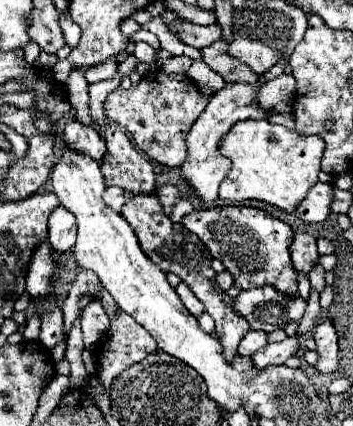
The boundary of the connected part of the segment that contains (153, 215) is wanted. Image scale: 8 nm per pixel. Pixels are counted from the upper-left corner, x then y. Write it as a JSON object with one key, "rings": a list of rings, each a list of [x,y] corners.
{"rings":[[[142,194],[142,196],[134,196],[124,208],[122,208],[122,216],[130,222],[130,226],[134,228],[142,250],[146,252],[146,256],[162,270],[162,272],[176,272],[182,282],[186,282],[190,286],[190,290],[196,294],[196,298],[204,304],[206,312],[214,318],[216,322],[216,332],[218,332],[218,340],[222,344],[222,356],[226,362],[232,362],[234,356],[238,354],[238,344],[242,340],[242,336],[246,336],[246,332],[250,330],[250,326],[246,324],[246,320],[242,320],[232,304],[234,300],[220,290],[220,286],[216,284],[216,272],[212,270],[212,256],[208,252],[208,248],[202,244],[202,240],[198,236],[194,236],[192,232],[188,232],[182,224],[174,224],[162,210],[160,200],[154,194]]]}

